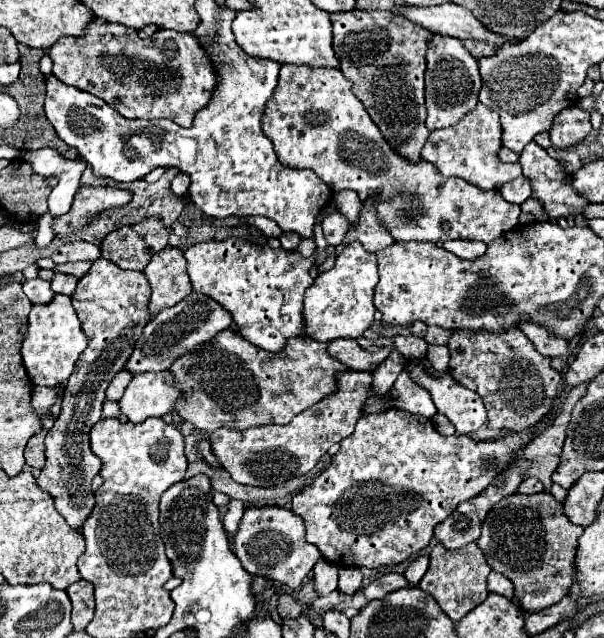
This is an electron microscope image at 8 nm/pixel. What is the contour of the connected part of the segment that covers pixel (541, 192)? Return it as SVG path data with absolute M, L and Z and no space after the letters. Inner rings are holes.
M530 141L524 151L520 153L520 161L522 165L522 175L526 179L532 181L532 197L540 199L542 205L544 205L544 211L548 213L550 221L556 221L560 217L568 217L570 213L574 215L582 215L582 211L586 209L588 201L584 197L580 197L578 193L574 193L574 187L572 187L572 177L564 175L560 163L556 159L552 159L546 149L542 149L540 145L536 145L534 141Z

